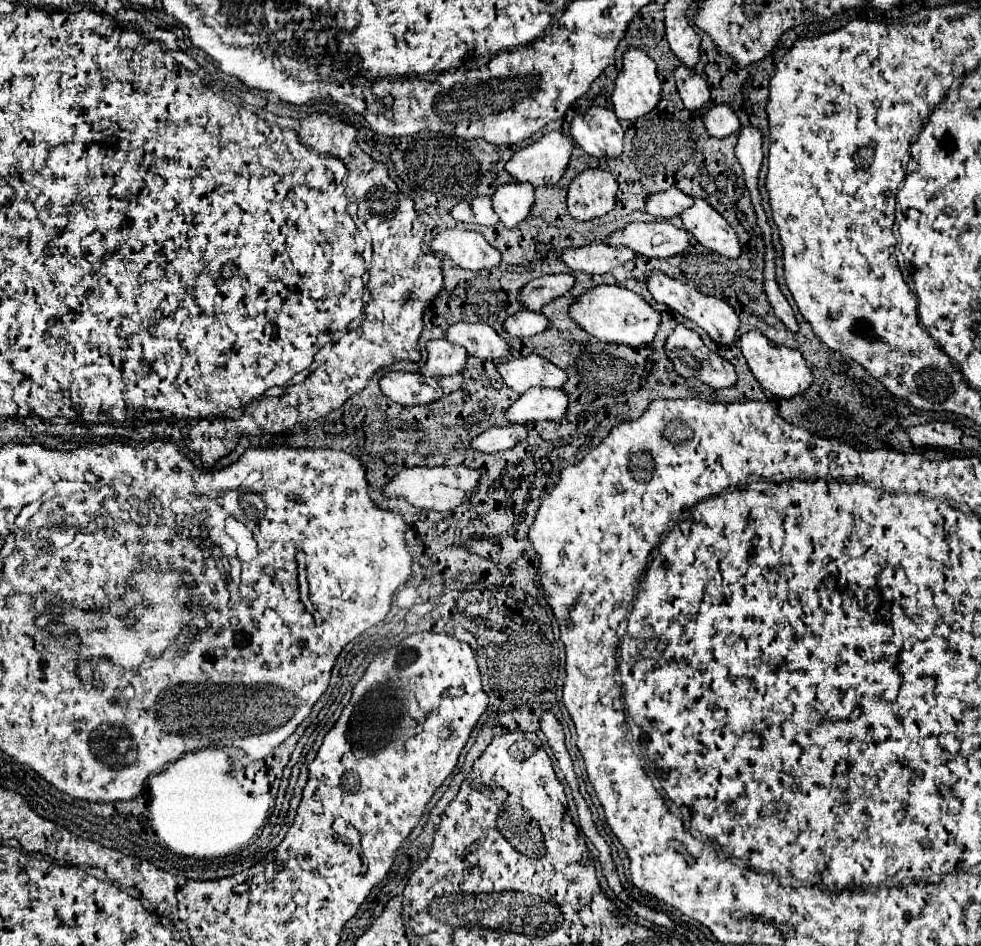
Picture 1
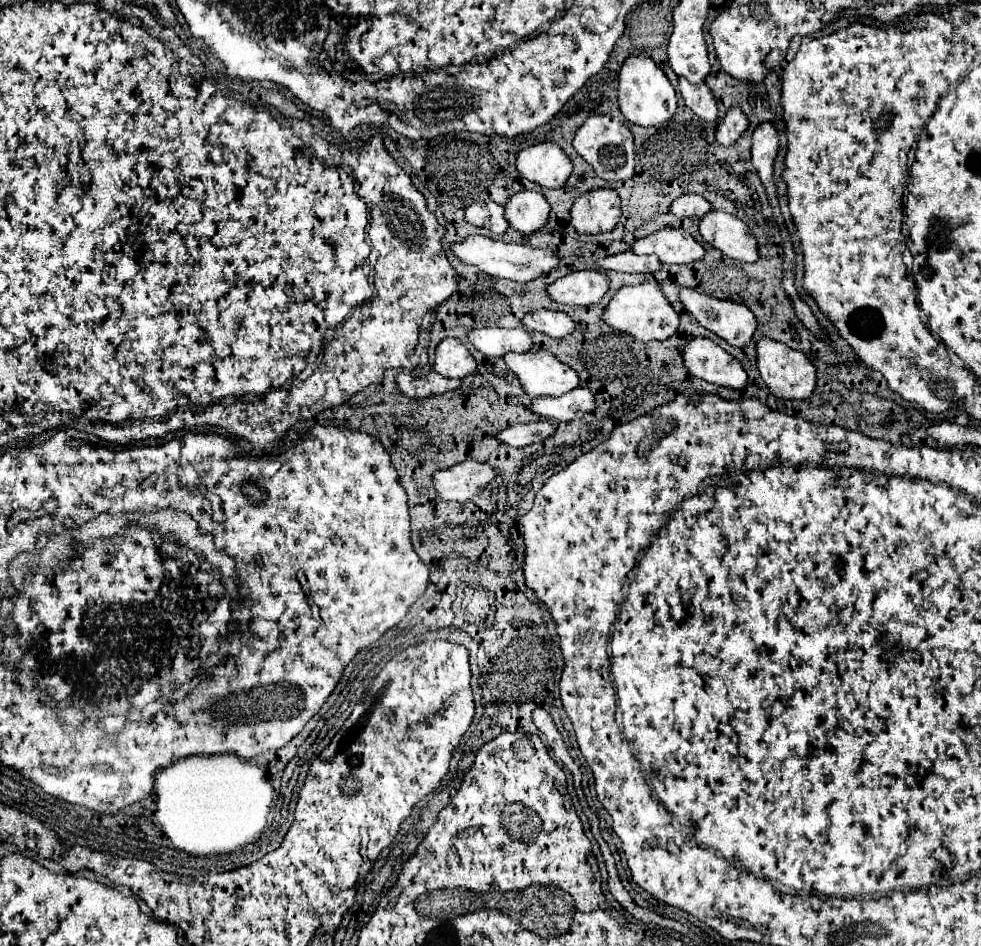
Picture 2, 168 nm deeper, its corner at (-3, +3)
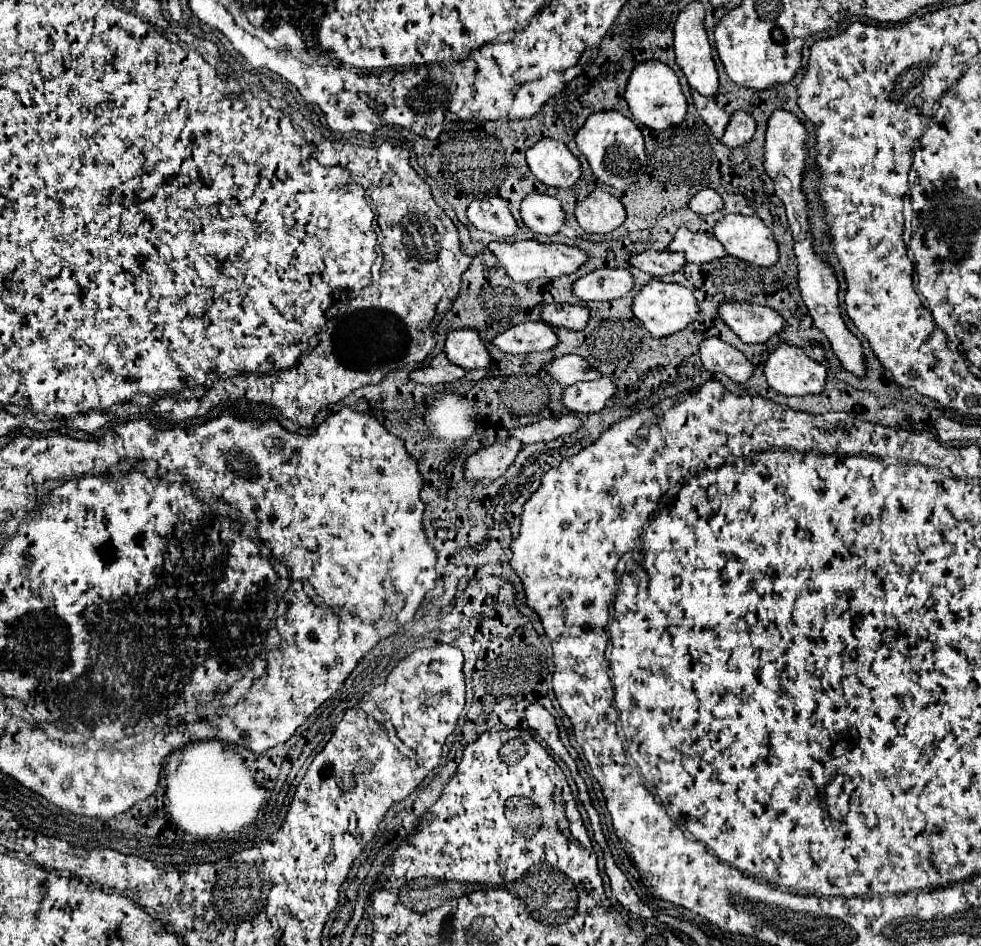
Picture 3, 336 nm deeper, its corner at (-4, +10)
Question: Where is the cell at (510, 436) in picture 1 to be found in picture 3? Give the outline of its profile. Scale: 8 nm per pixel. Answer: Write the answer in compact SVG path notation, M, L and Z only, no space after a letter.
M573 414L565 416L553 416L539 420L529 426L519 426L511 430L511 436L517 438L521 444L535 444L535 442L549 442L563 434L571 434L581 426L581 420Z

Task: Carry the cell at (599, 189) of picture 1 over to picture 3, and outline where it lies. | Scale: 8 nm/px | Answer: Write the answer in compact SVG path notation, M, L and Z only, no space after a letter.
M595 188L585 200L577 204L575 218L585 232L607 234L623 224L625 208L611 192Z

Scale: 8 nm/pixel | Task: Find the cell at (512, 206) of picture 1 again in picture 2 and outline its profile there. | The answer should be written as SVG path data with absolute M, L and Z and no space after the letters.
M520 191L512 195L506 205L506 219L510 227L524 235L540 231L548 223L548 215L550 203L536 191Z

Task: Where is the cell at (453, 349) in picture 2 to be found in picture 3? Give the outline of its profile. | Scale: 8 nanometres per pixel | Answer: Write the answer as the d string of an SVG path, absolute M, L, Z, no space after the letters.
M453 330L447 334L445 340L445 354L447 360L463 370L485 368L491 360L485 344L481 342L479 334L473 330Z

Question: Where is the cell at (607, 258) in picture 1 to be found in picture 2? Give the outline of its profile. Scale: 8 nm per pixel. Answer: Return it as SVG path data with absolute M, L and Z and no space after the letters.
M632 251L604 257L598 261L598 265L606 271L624 271L624 273L656 273L662 267L656 255L636 255Z

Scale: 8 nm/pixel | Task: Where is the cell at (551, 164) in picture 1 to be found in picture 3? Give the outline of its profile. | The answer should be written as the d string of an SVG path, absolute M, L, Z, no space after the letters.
M539 140L527 150L529 170L545 186L571 188L581 176L579 160L563 142Z

